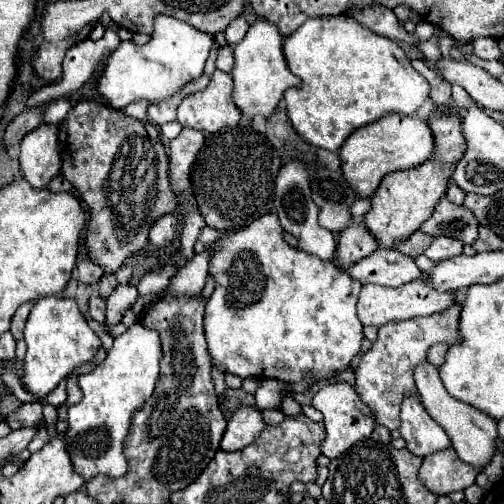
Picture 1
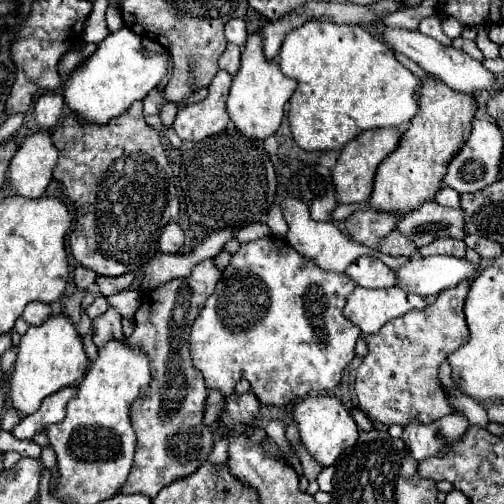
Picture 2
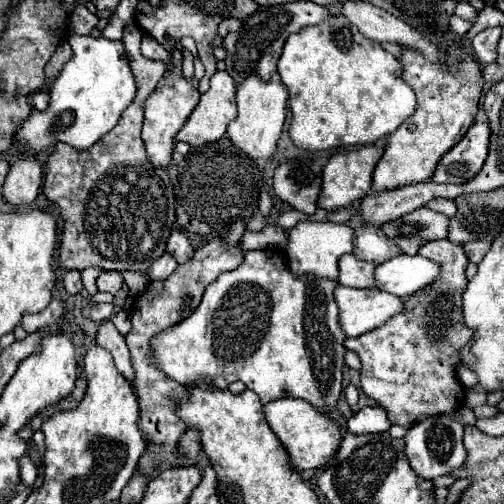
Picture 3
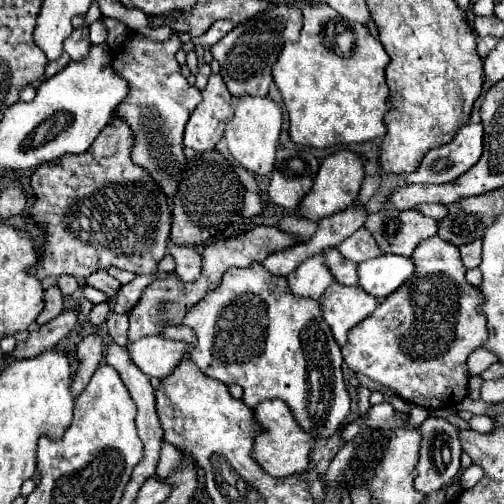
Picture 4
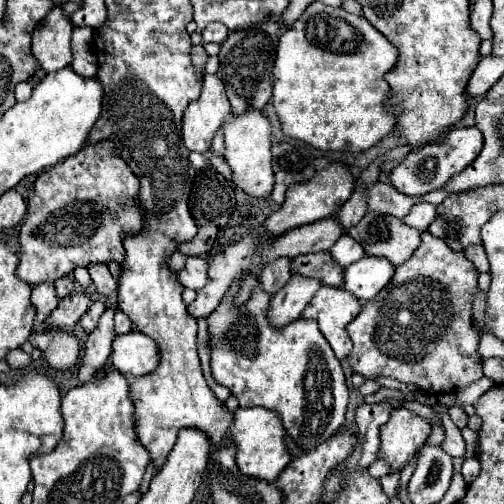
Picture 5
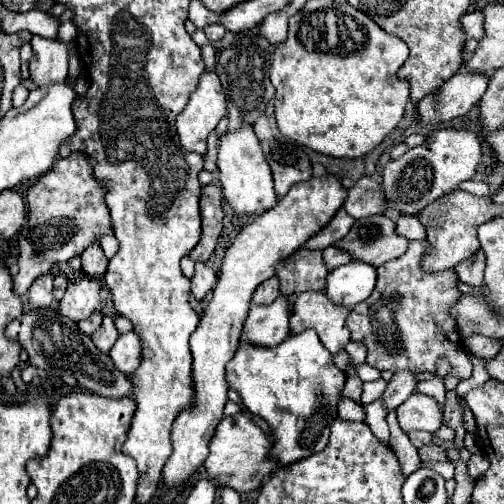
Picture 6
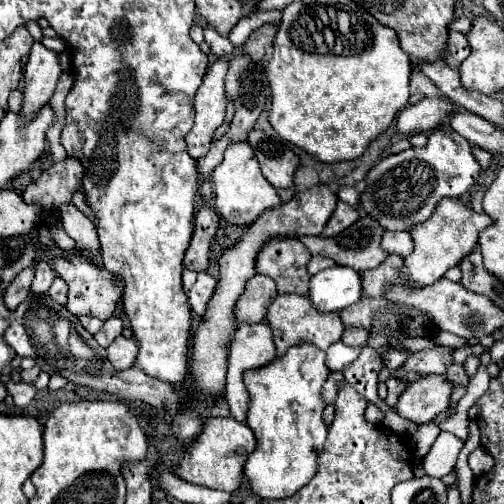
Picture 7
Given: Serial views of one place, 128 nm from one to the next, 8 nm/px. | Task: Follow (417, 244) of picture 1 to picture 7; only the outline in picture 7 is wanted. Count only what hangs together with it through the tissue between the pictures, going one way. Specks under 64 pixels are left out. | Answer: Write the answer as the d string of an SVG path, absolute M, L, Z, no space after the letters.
M312 256L312 260L308 262L308 272L312 274L318 274L320 270L324 268L334 268L336 262L332 258L326 258L326 256Z

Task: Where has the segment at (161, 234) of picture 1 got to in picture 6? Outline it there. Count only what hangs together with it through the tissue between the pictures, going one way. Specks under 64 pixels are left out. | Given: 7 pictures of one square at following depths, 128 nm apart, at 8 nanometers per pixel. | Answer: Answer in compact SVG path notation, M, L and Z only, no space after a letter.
M204 262L196 264L196 272L192 276L192 294L196 296L198 302L202 302L212 292L216 282L218 282L218 274L210 266L206 266Z

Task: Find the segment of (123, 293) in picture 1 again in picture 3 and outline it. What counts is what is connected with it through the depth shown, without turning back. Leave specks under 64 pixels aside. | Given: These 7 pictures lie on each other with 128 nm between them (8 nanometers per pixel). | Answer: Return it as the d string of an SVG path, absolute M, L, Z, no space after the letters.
M104 320L96 332L96 344L98 346L104 346L112 352L114 356L114 362L116 362L116 368L128 378L132 380L134 372L132 372L132 364L130 364L130 350L126 346L126 340L124 336L116 330L114 322L112 320Z

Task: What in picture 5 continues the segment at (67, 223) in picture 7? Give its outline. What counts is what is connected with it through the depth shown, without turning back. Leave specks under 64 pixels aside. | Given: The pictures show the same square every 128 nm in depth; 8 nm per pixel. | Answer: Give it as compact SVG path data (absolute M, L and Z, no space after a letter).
M90 264L88 266L88 272L92 276L92 282L96 286L96 290L102 294L102 296L114 296L116 290L118 290L118 282L112 278L112 274L108 272L108 266L106 264Z

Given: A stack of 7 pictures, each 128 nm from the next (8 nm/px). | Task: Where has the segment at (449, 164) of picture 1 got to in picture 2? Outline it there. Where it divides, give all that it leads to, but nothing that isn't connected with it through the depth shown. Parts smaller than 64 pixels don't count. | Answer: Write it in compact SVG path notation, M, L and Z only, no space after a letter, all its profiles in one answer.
M428 80L420 84L420 108L410 122L410 128L402 136L402 146L390 158L386 158L374 180L374 192L368 200L372 210L392 212L406 216L420 208L424 202L434 200L446 174L448 162L460 152L470 136L470 122L476 112L474 98L462 92L454 92L440 80Z

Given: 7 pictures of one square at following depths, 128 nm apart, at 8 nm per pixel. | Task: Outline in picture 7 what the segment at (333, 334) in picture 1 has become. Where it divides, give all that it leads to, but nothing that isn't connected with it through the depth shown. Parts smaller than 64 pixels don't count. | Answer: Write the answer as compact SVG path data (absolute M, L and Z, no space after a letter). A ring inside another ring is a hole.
M118 336L112 346L106 348L108 352L108 360L112 362L112 366L116 370L128 370L134 366L134 360L136 360L136 354L138 354L138 346L132 338L124 338L124 336ZM302 342L298 346L292 346L286 350L284 356L274 358L262 368L246 370L244 372L244 384L250 394L250 408L248 408L248 426L256 432L256 452L248 458L244 466L244 474L248 476L248 482L252 490L260 498L286 498L292 496L296 490L300 490L316 472L316 458L324 448L328 426L324 422L324 400L322 400L322 384L328 380L332 370L326 366L326 352Z

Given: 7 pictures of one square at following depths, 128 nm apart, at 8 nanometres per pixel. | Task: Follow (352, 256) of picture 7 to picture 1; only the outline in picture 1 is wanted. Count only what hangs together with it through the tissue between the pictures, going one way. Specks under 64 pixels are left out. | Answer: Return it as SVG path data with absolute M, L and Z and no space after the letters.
M444 198L420 230L432 236L452 236L464 244L474 244L478 238L478 220L466 206L458 206Z

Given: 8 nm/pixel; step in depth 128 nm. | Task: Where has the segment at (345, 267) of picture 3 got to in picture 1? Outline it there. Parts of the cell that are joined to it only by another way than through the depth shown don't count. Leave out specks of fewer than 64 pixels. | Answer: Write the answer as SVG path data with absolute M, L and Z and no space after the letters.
M382 248L350 266L348 274L360 284L380 284L380 286L400 286L424 276L424 272L416 266L414 258L396 250Z

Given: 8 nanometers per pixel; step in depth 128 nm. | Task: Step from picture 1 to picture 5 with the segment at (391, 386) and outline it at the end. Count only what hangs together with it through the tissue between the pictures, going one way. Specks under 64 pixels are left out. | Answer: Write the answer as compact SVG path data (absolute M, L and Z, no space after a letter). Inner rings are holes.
M424 232L422 244L412 258L396 268L392 284L380 296L364 302L364 310L348 324L346 330L354 342L346 358L350 368L368 380L380 376L394 378L404 384L414 384L420 392L432 396L458 392L480 380L484 374L476 348L482 332L474 326L472 316L476 294L478 272L466 260L464 252L454 252L444 240ZM420 324L424 324L424 336L430 336L434 342L422 360Z

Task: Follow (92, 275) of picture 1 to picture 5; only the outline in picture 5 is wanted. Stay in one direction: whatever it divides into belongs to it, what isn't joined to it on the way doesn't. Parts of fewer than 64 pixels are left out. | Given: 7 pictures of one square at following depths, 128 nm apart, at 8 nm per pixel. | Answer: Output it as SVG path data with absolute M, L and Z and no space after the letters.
M68 276L56 280L54 286L56 286L56 292L58 292L58 298L66 298L66 296L70 296L74 292L74 280L68 278Z

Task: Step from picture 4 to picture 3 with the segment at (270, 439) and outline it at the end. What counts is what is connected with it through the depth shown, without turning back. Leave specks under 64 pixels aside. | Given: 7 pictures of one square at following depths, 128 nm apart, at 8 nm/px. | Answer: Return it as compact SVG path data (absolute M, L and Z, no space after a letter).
M294 398L274 400L264 406L264 414L274 434L280 438L284 448L290 452L290 462L298 472L326 466L340 448L342 430L338 422L330 418L328 412L312 408L312 404L306 400L294 400Z

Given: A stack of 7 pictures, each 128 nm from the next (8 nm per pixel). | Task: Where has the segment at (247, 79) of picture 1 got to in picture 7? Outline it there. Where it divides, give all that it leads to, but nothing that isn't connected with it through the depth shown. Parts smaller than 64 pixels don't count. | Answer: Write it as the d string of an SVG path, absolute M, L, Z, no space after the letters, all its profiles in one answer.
M238 142L226 148L224 160L212 172L212 188L214 188L214 206L216 212L226 218L230 224L252 224L264 210L280 204L278 192L268 184L264 174L260 172L260 164L252 152L248 142Z

